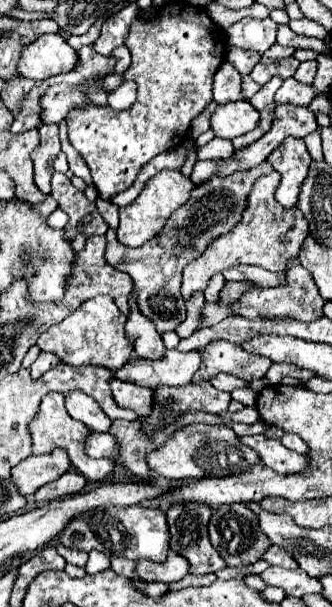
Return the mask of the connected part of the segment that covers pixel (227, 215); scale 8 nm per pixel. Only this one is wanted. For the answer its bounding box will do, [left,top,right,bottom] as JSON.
[105,161,273,333]

